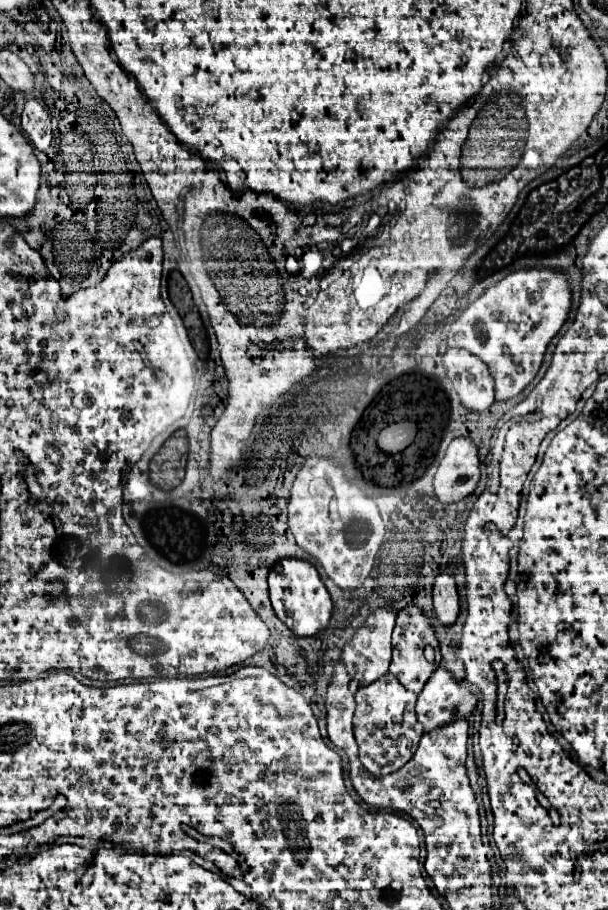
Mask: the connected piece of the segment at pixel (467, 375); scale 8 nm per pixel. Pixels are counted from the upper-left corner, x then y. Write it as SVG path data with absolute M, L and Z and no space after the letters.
M449 348L443 362L465 408L485 410L495 402L495 382L481 358Z

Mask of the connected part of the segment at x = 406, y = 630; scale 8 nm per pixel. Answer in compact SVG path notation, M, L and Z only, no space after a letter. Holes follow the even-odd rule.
M415 604L403 608L399 614L397 614L397 624L395 624L395 630L393 630L393 660L391 660L391 674L395 674L399 678L399 682L419 694L423 690L423 684L427 682L427 678L439 668L441 664L441 652L439 652L439 640L435 636L435 630L429 622L429 618L423 614L423 610ZM431 646L435 650L435 656L433 660L427 660L425 656L425 648Z

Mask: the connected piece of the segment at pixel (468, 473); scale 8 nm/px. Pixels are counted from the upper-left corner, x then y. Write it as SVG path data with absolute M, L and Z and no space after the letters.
M455 438L435 474L435 498L439 502L459 502L473 494L481 470L479 470L477 446L471 438Z

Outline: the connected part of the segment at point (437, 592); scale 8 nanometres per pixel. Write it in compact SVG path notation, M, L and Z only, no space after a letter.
M441 572L435 578L433 606L435 606L435 616L441 622L445 622L447 626L457 620L457 616L459 616L459 594L457 594L455 576L451 572Z

